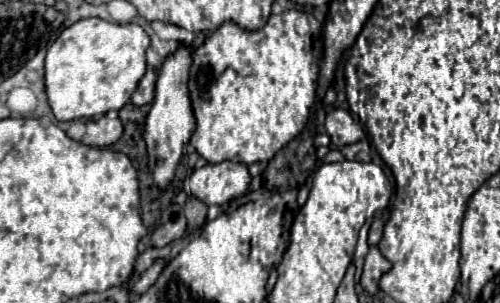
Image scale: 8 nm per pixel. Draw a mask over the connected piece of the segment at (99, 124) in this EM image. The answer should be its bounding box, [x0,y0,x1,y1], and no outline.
[80,115,122,147]

